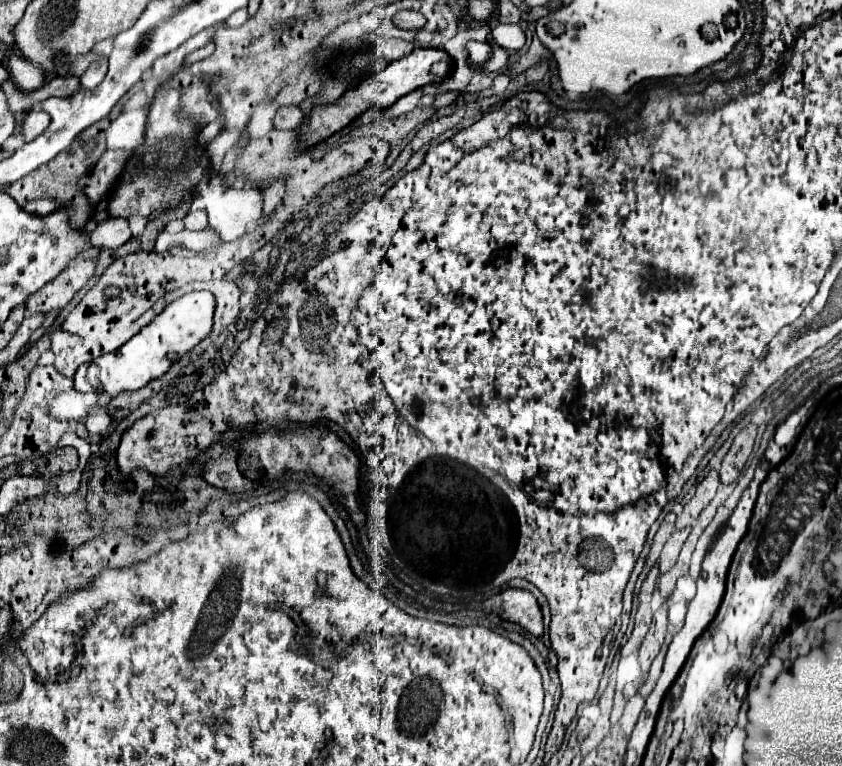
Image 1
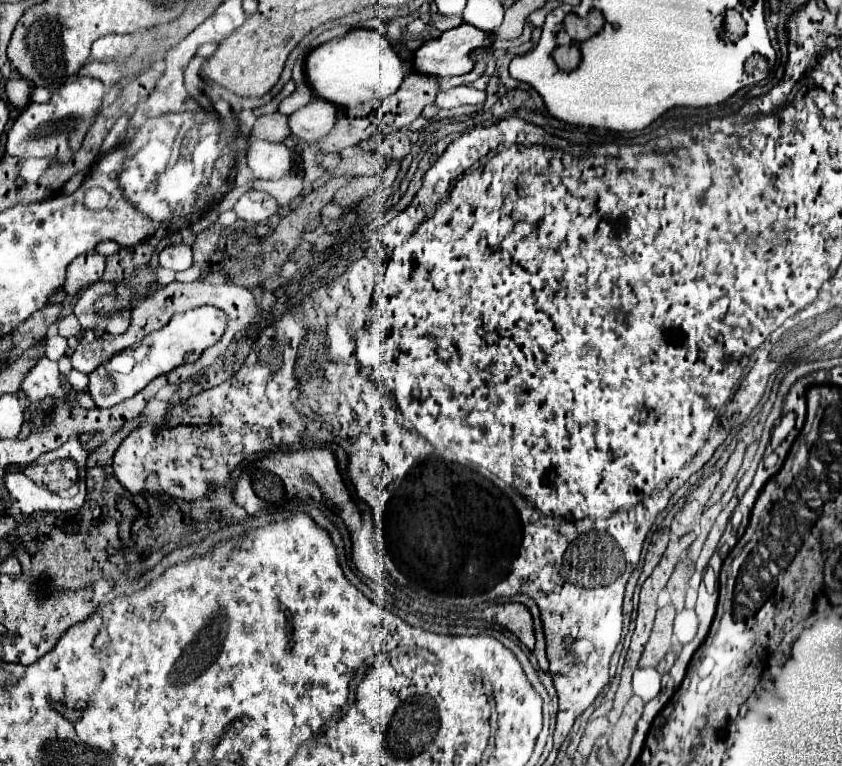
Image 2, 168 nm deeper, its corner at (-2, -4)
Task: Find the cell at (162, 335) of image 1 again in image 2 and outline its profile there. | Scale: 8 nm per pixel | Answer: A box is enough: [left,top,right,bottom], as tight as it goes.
[88,306,226,408]

